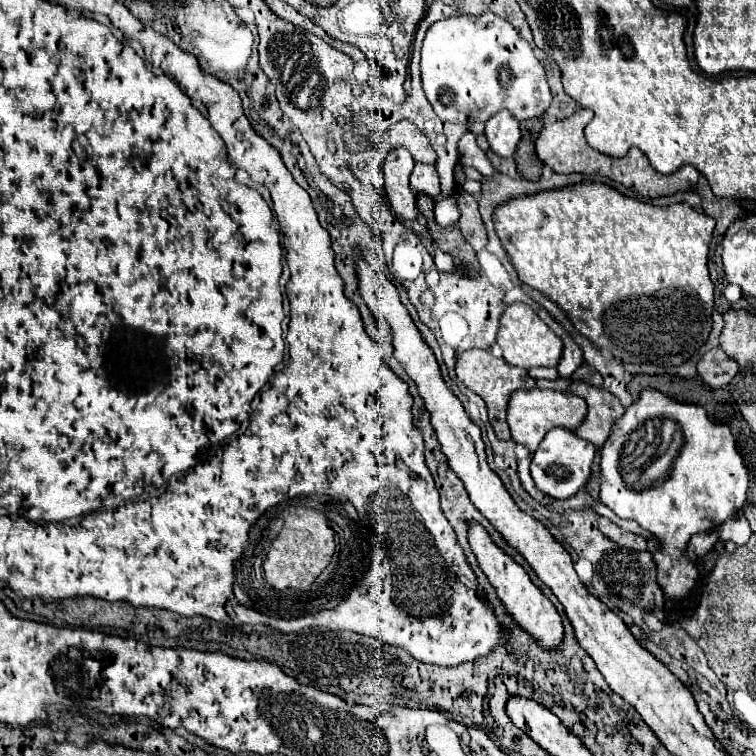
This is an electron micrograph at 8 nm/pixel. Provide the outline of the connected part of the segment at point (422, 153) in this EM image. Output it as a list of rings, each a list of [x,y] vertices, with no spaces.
[[[407,120],[397,122],[395,126],[391,126],[385,134],[383,134],[385,146],[387,148],[407,148],[413,156],[415,162],[421,164],[435,164],[435,150],[431,148],[429,140],[421,134],[421,130],[417,130],[417,126],[413,126]]]

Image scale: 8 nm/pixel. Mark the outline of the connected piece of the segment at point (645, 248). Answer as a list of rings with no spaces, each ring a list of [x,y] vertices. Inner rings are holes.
[[[581,182],[581,184],[569,184],[567,188],[553,188],[553,190],[543,190],[543,192],[535,192],[529,196],[521,196],[521,198],[509,198],[493,210],[493,224],[495,224],[495,232],[505,252],[509,254],[517,270],[519,280],[543,292],[553,302],[557,302],[569,314],[575,328],[583,336],[587,336],[597,348],[609,350],[615,358],[623,362],[679,366],[687,362],[705,344],[711,332],[711,312],[713,312],[713,282],[707,270],[707,252],[709,252],[711,234],[715,228],[715,220],[711,216],[695,212],[687,204],[673,204],[669,208],[659,208],[659,206],[623,196],[613,186],[607,186],[603,182]]]

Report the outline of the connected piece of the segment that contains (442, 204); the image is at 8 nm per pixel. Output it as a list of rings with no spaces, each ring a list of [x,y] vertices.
[[[441,198],[435,202],[435,220],[439,226],[451,226],[459,220],[459,210],[451,198]]]

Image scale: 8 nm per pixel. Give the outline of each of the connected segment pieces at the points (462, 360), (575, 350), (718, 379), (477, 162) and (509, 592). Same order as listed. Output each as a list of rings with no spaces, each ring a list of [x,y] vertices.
[[[473,348],[473,350],[467,350],[463,352],[459,358],[457,358],[457,366],[455,366],[455,372],[459,376],[459,380],[469,388],[473,390],[475,394],[479,394],[485,404],[487,404],[487,412],[489,412],[489,422],[497,434],[497,438],[501,440],[511,440],[511,434],[509,434],[509,426],[507,426],[507,420],[505,420],[505,408],[507,408],[507,402],[509,402],[509,396],[511,392],[519,390],[519,388],[533,388],[535,386],[535,378],[529,376],[529,372],[525,368],[517,368],[517,366],[511,366],[505,362],[505,358],[489,352],[489,350],[481,350],[481,348]]]
[[[555,320],[553,324],[549,324],[549,326],[561,336],[561,340],[563,340],[563,344],[565,344],[563,356],[561,356],[561,362],[559,362],[557,370],[559,370],[561,378],[569,378],[569,376],[583,364],[583,350],[581,350],[579,344],[575,344],[575,340],[571,338],[571,334],[569,334],[557,320]]]
[[[713,348],[703,354],[697,364],[697,370],[705,384],[709,384],[711,388],[723,388],[733,380],[739,370],[739,364],[731,360],[721,348]]]
[[[467,132],[467,134],[461,138],[461,142],[459,142],[459,152],[461,152],[461,164],[471,166],[471,168],[477,168],[483,176],[493,176],[493,174],[495,174],[495,168],[493,168],[491,162],[487,160],[485,152],[477,146],[475,134]]]
[[[469,522],[469,544],[471,550],[477,556],[479,566],[483,568],[483,572],[487,574],[489,582],[495,586],[497,596],[501,598],[501,602],[505,604],[507,612],[515,618],[515,622],[525,628],[529,634],[533,634],[537,638],[537,642],[541,646],[555,648],[561,644],[563,640],[563,624],[561,624],[561,616],[557,614],[555,606],[549,602],[549,598],[531,582],[529,574],[525,572],[525,568],[521,564],[517,564],[509,554],[505,554],[487,534],[487,530],[479,524],[479,522]]]

